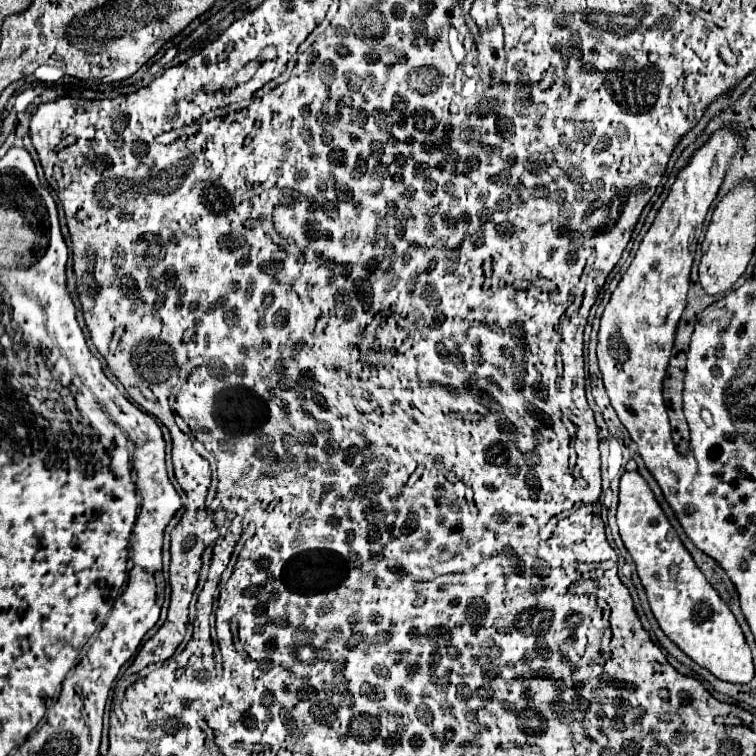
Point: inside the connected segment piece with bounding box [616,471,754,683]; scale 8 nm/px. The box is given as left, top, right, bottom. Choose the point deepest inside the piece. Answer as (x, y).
(689, 611)

